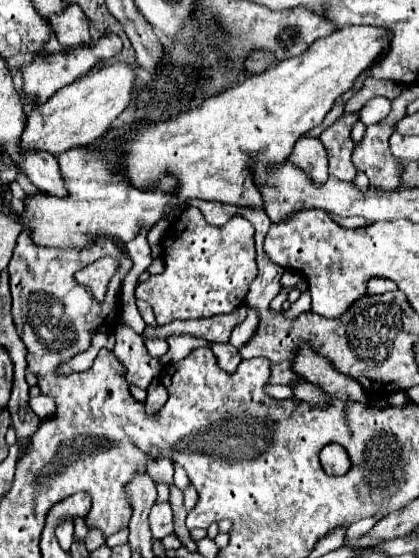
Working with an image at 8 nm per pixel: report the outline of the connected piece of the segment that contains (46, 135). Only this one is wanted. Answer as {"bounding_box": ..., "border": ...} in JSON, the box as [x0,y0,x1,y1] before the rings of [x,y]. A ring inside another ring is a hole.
{"bounding_box":[21,61,135,155],"border":[[[123,61],[107,63],[93,75],[83,75],[81,79],[69,83],[69,87],[57,91],[47,103],[33,107],[33,111],[27,117],[21,147],[59,155],[73,147],[91,145],[131,105],[133,87],[135,87],[133,65]]]}

